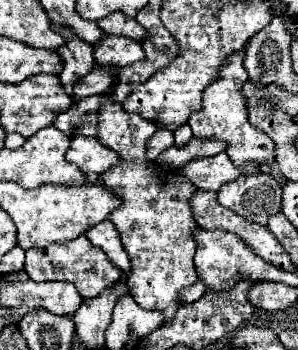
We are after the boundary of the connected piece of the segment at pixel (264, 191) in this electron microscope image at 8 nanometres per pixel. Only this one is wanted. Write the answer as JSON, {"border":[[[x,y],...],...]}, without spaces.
{"border":[[[256,174],[250,178],[236,178],[218,190],[218,202],[236,214],[266,226],[268,218],[280,212],[282,188],[270,174]]]}

